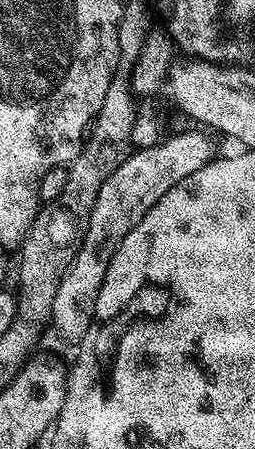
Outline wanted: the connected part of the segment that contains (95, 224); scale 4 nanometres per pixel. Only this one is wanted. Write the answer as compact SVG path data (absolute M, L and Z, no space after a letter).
M201 130L193 131L197 132L181 132L166 140L165 137L158 139L156 144L146 148L138 147L129 153L119 170L115 170L115 174L103 182L87 222L83 246L79 254L75 254L75 262L71 262L67 274L63 274L63 282L59 282L59 291L55 294L55 306L51 306L51 332L63 343L80 345L89 327L95 323L93 315L103 278L107 278L107 266L111 266L111 258L115 258L115 250L119 250L123 238L127 238L127 234L131 234L131 230L143 222L147 210L151 210L151 206L155 206L155 202L159 202L167 190L183 182L183 178L191 178L195 170L203 170L203 166L215 159L214 137Z

